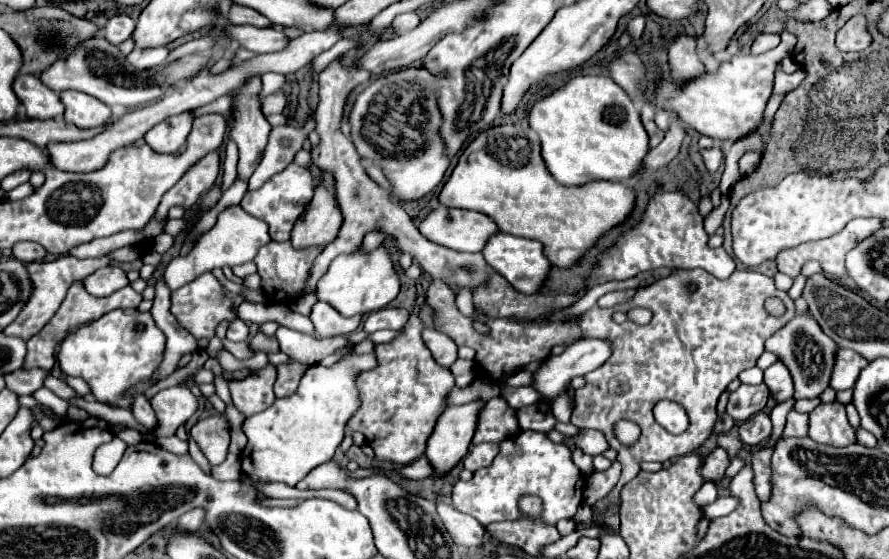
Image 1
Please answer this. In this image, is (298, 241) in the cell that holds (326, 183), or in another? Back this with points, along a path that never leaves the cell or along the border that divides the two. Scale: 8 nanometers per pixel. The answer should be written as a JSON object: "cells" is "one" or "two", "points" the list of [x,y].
{"cells":"one","points":[[330,194]]}

